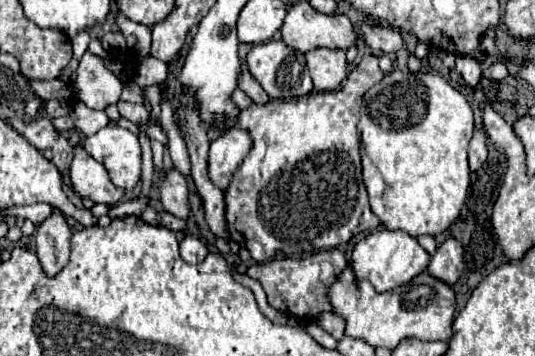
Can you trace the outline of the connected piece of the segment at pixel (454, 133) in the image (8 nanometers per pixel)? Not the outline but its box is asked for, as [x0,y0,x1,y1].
[357,70,475,236]

